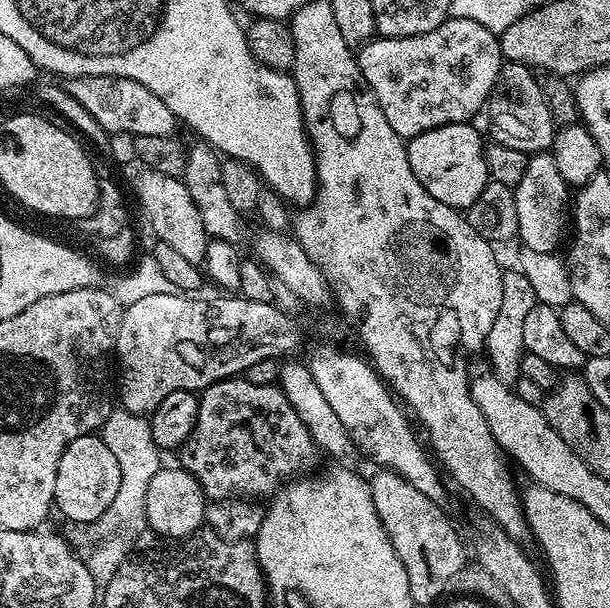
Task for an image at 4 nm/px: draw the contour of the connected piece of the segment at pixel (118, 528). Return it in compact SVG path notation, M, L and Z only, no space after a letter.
M122 408L112 409L101 427L101 437L105 440L109 452L117 456L117 464L121 464L121 488L117 488L113 504L105 508L105 512L96 522L77 522L68 525L68 530L65 530L67 541L71 543L85 568L89 568L89 576L93 576L96 584L105 584L118 572L134 551L131 549L134 548L139 533L148 529L149 480L153 480L153 476L161 468L161 451L153 440L150 421L144 415Z

